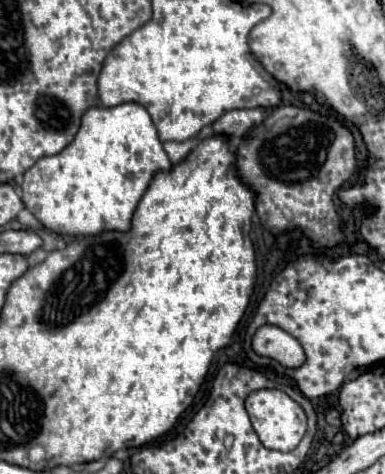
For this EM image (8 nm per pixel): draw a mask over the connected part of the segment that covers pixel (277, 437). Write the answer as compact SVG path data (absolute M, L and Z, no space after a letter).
M255 390L255 392L251 392L245 400L245 410L251 418L253 430L257 432L261 444L269 450L281 450L281 452L293 450L307 430L307 417L303 408L281 390Z

